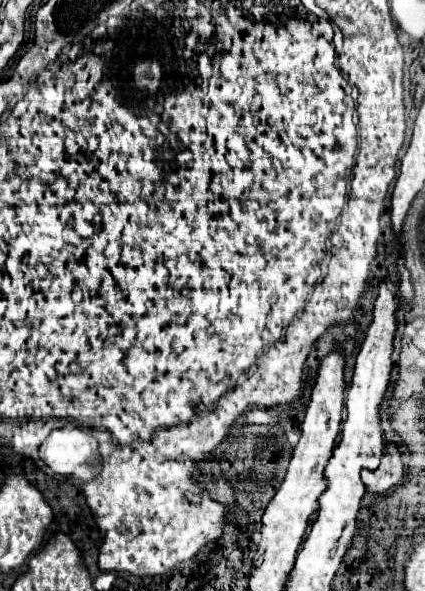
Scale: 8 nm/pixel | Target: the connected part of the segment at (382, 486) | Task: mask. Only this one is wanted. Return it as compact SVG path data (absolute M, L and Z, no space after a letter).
M389 445L387 449L391 451L381 457L377 471L363 471L363 481L369 493L387 493L399 479L403 479L403 453L399 453L395 445Z

